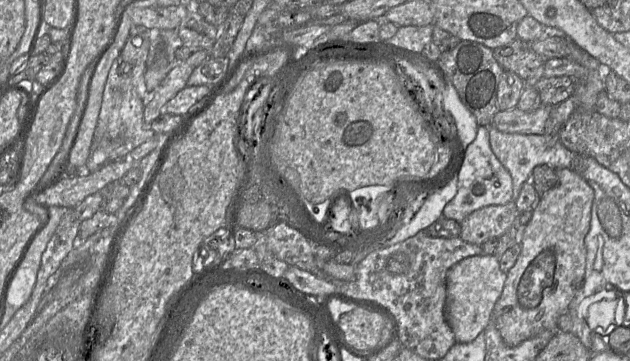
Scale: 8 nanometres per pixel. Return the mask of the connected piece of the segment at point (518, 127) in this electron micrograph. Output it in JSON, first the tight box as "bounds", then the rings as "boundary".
{"bounds":[491,105,551,135],"boundary":[[[546,105],[531,112],[522,111],[517,107],[498,111],[493,117],[491,125],[505,133],[542,135],[550,111],[551,108]]]}

